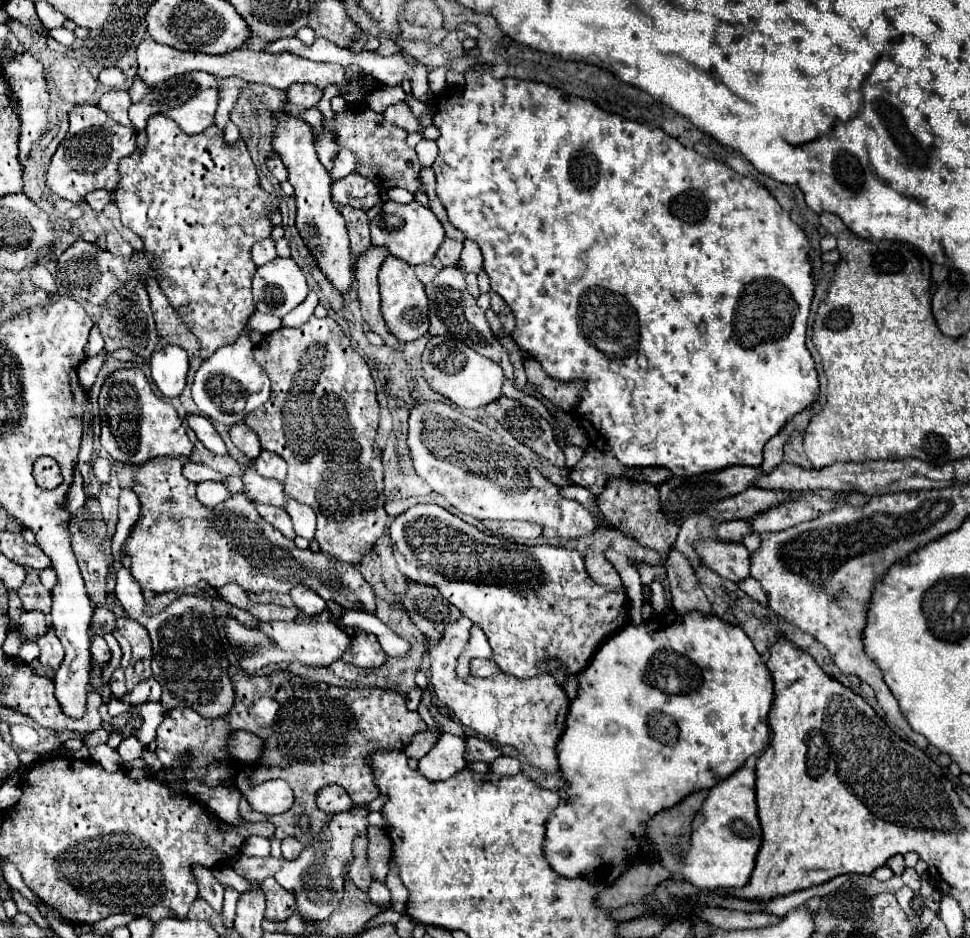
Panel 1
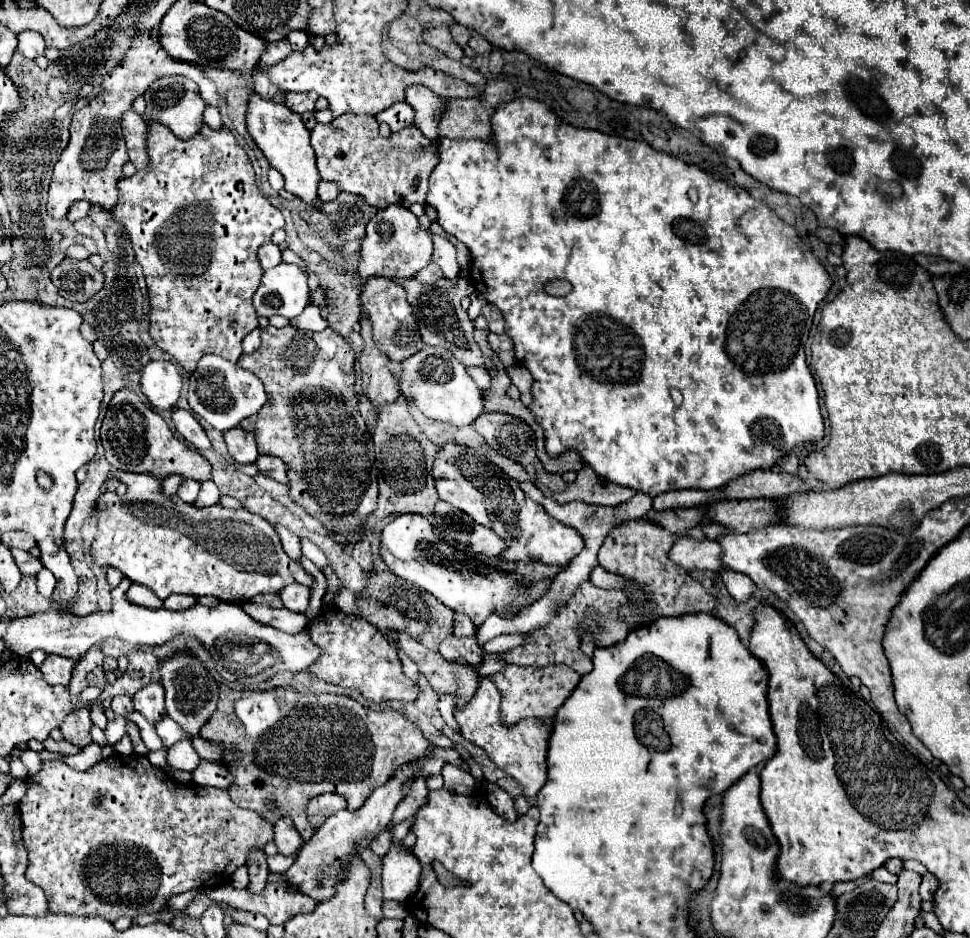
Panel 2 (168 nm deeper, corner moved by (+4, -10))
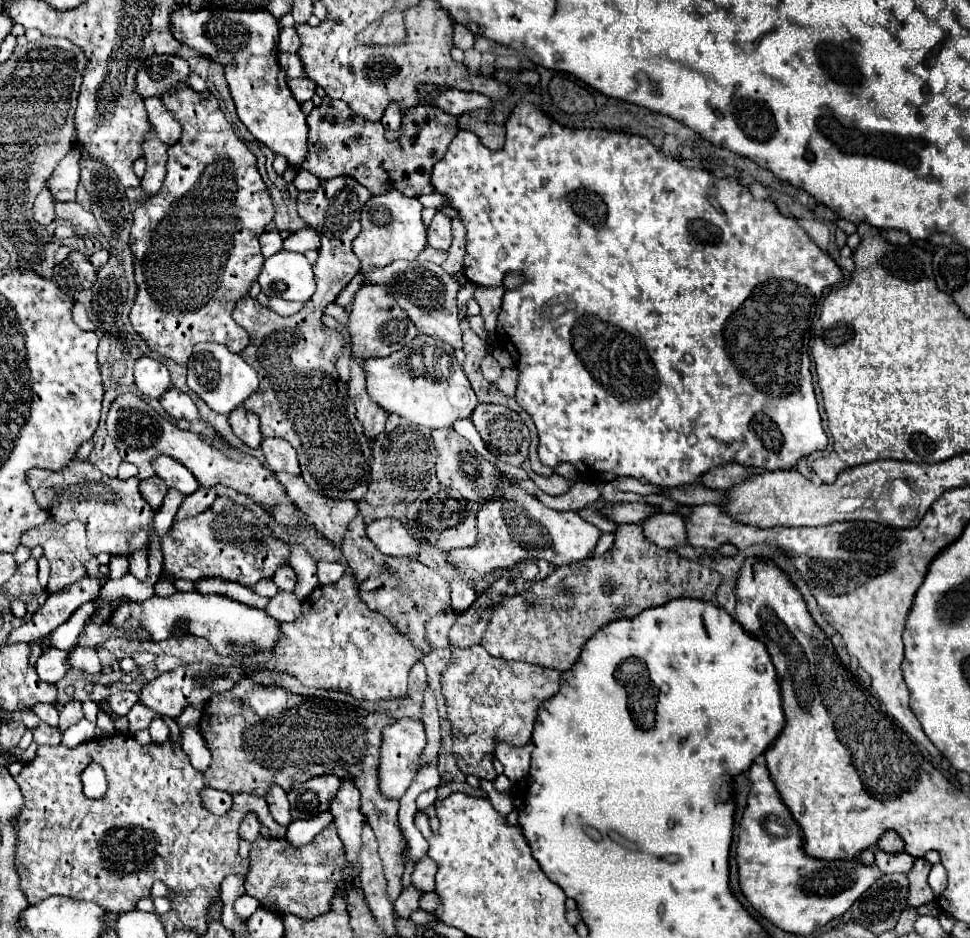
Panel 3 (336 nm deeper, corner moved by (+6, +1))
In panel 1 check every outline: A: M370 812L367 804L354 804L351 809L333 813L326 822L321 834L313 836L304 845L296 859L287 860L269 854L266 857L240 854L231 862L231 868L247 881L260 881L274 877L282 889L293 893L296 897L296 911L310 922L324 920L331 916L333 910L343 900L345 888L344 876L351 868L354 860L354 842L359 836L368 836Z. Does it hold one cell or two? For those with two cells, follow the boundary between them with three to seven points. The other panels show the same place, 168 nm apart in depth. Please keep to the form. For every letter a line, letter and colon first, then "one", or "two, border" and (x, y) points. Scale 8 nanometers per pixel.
A: one

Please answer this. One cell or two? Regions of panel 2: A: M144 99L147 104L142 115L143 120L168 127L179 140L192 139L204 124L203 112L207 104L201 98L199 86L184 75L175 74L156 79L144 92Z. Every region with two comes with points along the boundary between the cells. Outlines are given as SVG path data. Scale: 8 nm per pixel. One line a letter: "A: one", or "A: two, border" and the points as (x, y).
A: one

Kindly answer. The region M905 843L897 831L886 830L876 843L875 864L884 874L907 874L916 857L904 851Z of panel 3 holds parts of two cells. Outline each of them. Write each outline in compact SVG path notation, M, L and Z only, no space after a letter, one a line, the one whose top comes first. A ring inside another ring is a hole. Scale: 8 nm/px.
M886 830L884 835L879 837L876 848L889 853L903 852L905 843L897 831Z
M875 848L874 852L875 864L886 875L894 873L903 873L906 875L910 872L916 860L916 857L911 856L911 854L905 851L889 853Z

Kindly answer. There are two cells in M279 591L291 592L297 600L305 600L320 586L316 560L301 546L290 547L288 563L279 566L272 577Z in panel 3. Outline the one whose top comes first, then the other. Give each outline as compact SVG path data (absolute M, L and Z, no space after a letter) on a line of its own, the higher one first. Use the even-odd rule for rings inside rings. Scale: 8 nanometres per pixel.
M295 545L290 547L288 563L296 575L293 594L297 600L305 600L317 586L320 586L316 560L303 547Z
M289 563L279 566L278 570L275 570L275 575L272 577L276 587L279 591L293 593L296 583L296 575Z

